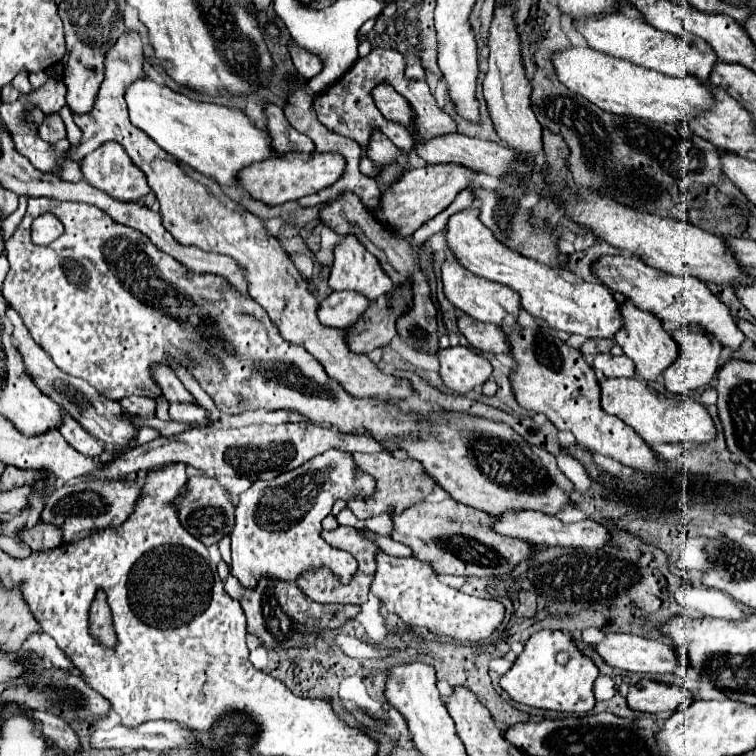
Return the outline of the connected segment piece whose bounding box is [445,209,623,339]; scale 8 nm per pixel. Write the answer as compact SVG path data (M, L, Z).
M461 209L453 213L447 221L445 239L461 267L473 271L477 277L485 277L489 281L507 285L515 289L521 297L521 307L535 317L547 321L549 327L565 333L577 333L583 337L613 337L623 325L621 315L617 311L617 303L609 289L599 283L575 283L561 277L549 265L533 261L533 257L525 257L503 243L499 243L491 229L487 229L479 219L479 209Z

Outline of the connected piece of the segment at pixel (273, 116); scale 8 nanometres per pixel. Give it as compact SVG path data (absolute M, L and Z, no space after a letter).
M269 103L263 107L263 113L267 117L267 129L273 137L273 149L277 153L291 153L291 151L313 151L313 143L309 137L293 131L293 127L287 123L281 107Z

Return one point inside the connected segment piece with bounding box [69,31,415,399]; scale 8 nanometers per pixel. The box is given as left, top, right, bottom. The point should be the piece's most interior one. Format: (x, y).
(195, 211)

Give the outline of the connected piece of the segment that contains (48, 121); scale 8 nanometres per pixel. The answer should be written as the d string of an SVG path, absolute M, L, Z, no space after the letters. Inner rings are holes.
M51 113L49 117L45 117L43 125L39 127L39 133L41 133L41 139L51 145L67 137L67 131L65 131L65 125L63 125L63 119L59 117L59 113Z

